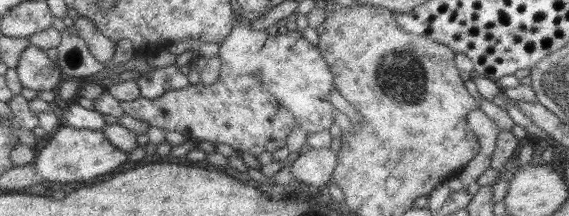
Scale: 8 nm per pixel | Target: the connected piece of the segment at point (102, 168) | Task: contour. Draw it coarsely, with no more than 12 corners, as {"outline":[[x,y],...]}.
{"outline":[[62,124],[41,149],[43,181],[73,183],[128,160],[102,130]]}

